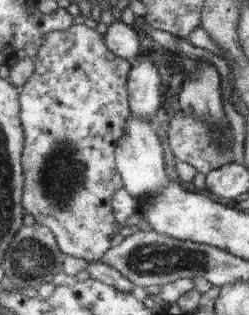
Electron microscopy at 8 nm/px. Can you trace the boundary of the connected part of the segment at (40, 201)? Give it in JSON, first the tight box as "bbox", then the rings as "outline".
{"bbox":[20,23,132,261],"outline":[[[83,23],[73,25],[69,30],[55,30],[49,32],[45,36],[44,44],[38,48],[38,53],[33,58],[35,72],[31,80],[23,86],[20,91],[20,103],[23,108],[23,124],[25,124],[25,140],[24,156],[22,164],[24,165],[24,196],[22,203],[24,204],[25,212],[33,215],[36,222],[50,228],[59,243],[61,250],[69,256],[80,258],[89,261],[99,261],[107,254],[113,242],[113,236],[119,232],[117,226],[116,215],[113,210],[113,196],[121,189],[125,188],[124,180],[117,170],[116,165],[116,150],[119,138],[125,132],[125,124],[132,114],[132,106],[129,100],[128,80],[129,74],[132,72],[132,63],[120,56],[108,47],[105,42],[104,35],[99,34],[94,28],[89,28]]]}

